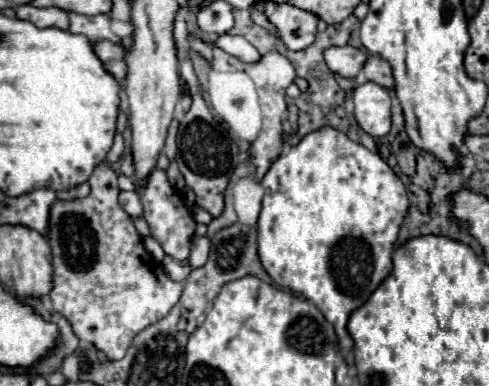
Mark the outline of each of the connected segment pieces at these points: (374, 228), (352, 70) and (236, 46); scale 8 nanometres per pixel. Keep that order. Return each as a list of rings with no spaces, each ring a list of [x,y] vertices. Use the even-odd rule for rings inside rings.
[[[324,126],[320,130],[314,130],[310,134],[306,134],[300,144],[286,148],[270,166],[270,170],[266,172],[266,176],[262,178],[264,182],[264,200],[262,200],[262,212],[258,218],[258,254],[262,260],[262,266],[266,268],[266,272],[270,274],[270,278],[276,282],[276,286],[280,288],[290,288],[292,292],[302,294],[306,300],[314,302],[316,308],[324,314],[324,318],[334,326],[340,350],[352,350],[354,342],[346,330],[346,320],[350,316],[352,310],[356,310],[358,306],[362,306],[368,296],[372,294],[372,290],[376,290],[376,286],[390,274],[392,268],[392,248],[400,230],[400,222],[404,220],[404,214],[408,210],[408,198],[406,198],[406,188],[404,184],[398,180],[398,176],[392,172],[392,168],[382,160],[382,156],[378,156],[376,152],[364,148],[358,142],[352,142],[344,132],[334,130],[330,126]]]
[[[342,46],[342,48],[328,48],[324,52],[328,68],[344,78],[356,78],[356,74],[364,68],[368,54],[364,50]]]
[[[222,34],[216,40],[212,40],[210,46],[216,46],[216,48],[220,48],[220,50],[224,50],[244,62],[256,62],[256,58],[260,58],[260,52],[250,42],[246,42],[242,36]]]

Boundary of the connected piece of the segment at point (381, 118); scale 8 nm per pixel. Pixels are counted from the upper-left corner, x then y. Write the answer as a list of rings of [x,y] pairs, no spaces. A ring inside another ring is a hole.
[[[366,82],[354,88],[354,116],[370,136],[386,136],[390,132],[390,94],[386,88]]]

